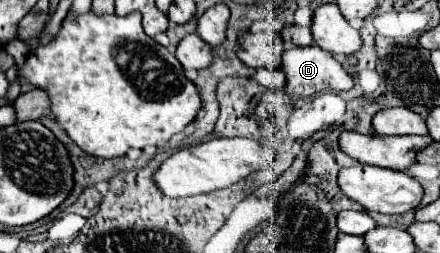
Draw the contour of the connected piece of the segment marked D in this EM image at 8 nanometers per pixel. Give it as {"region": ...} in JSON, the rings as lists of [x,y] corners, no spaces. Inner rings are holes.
{"region":[[[312,44],[312,46],[306,46],[306,48],[300,48],[300,46],[294,46],[290,50],[284,52],[282,56],[282,70],[288,78],[288,84],[286,84],[286,92],[290,98],[308,98],[308,96],[314,96],[322,90],[334,90],[334,92],[344,92],[344,90],[350,90],[354,86],[354,80],[352,76],[332,58],[330,52],[322,50],[320,46]]]}

